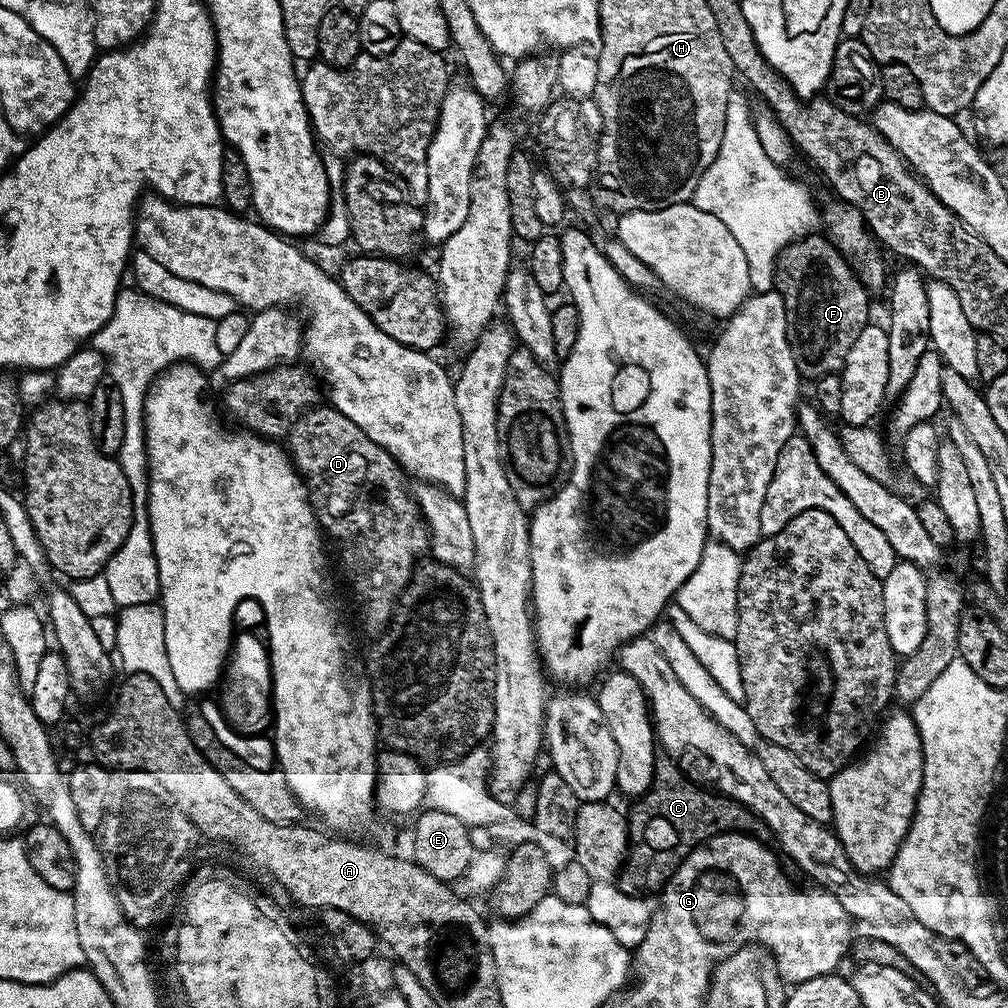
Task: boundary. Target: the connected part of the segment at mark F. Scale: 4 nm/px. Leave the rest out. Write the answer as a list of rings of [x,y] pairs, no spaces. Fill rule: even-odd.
[[[824,234],[803,236],[776,256],[774,290],[786,306],[790,350],[805,381],[815,382],[826,374],[839,373],[850,354],[850,346],[854,346],[854,338],[869,323],[869,289],[848,264],[849,257]]]

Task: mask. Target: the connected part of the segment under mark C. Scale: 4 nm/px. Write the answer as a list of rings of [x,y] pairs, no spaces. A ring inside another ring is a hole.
[[[667,754],[657,755],[650,786],[643,796],[633,803],[636,805],[632,808],[632,816],[630,812],[627,817],[630,843],[614,883],[617,888],[631,896],[647,897],[649,895],[648,892],[659,893],[664,885],[667,884],[669,878],[676,873],[680,863],[694,849],[699,848],[705,840],[711,840],[712,837],[721,835],[722,830],[739,829],[741,833],[751,834],[761,842],[768,842],[773,839],[771,830],[746,805],[740,804],[736,800],[730,800],[727,796],[717,794],[715,791],[712,791],[712,793],[707,792],[704,788],[699,788],[694,781],[687,780],[684,777],[683,770],[676,764],[679,763]]]

